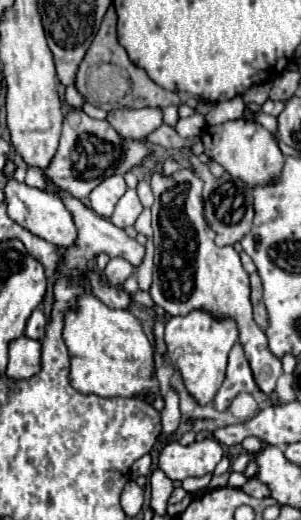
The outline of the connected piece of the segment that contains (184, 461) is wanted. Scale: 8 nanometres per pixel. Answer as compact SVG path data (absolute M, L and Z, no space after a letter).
M206 438L202 442L192 442L190 446L180 446L178 442L168 442L160 454L158 466L170 480L200 478L214 472L216 464L222 460L222 446Z

